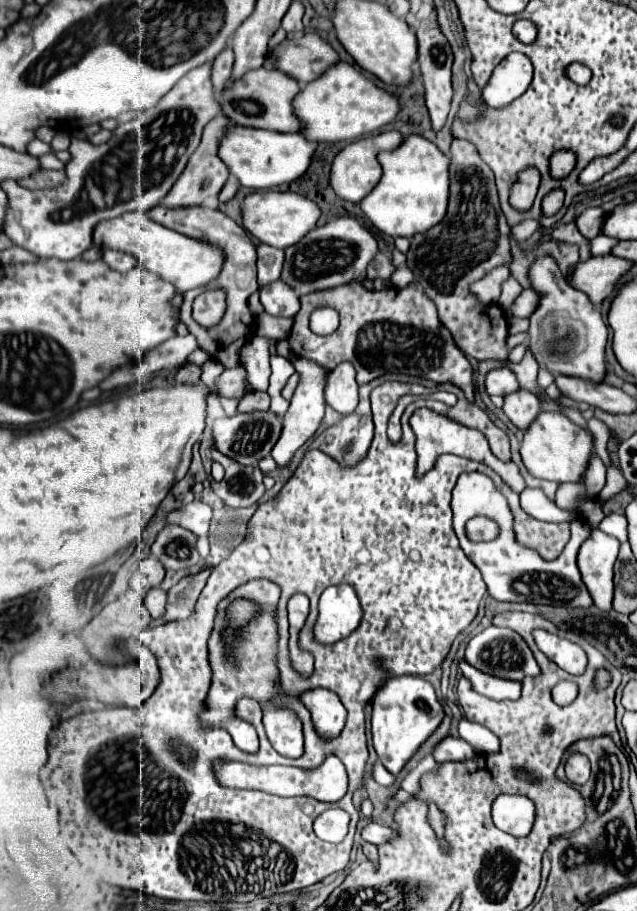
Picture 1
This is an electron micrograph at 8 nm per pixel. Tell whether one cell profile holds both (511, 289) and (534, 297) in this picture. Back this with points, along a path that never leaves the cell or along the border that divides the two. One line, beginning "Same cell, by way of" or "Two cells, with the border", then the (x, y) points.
Two cells, with the border (509, 311), (513, 307), (513, 304), (517, 301), (517, 298), (522, 294), (523, 288)

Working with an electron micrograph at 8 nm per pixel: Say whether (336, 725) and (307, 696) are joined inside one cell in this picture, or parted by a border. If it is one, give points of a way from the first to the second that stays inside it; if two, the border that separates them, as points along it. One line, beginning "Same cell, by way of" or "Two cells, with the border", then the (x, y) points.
Same cell, by way of (335, 726)

